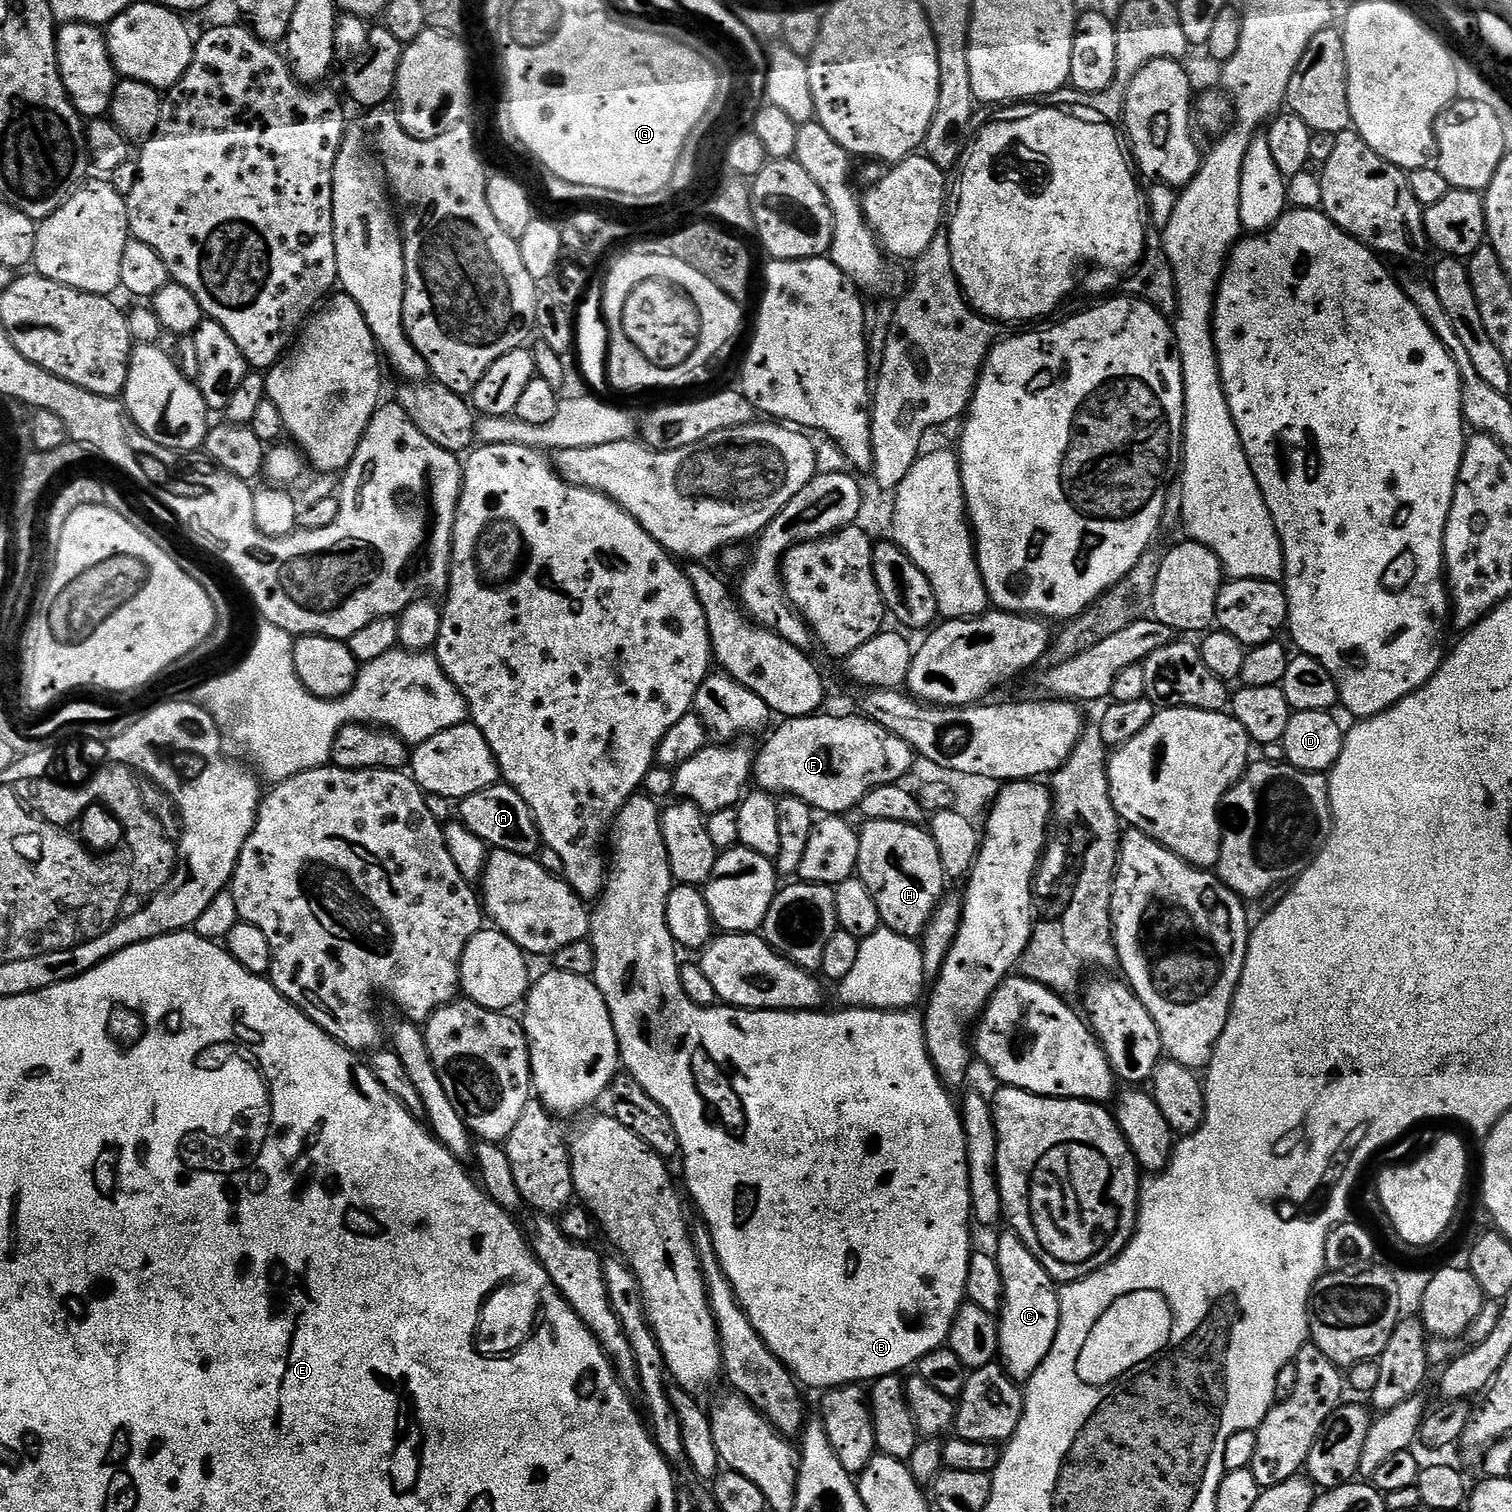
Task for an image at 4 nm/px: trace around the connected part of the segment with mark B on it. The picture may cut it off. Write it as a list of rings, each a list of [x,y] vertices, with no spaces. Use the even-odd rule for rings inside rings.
[[[637,794],[637,795],[635,795],[635,796],[631,796],[631,798],[629,798],[629,800],[628,800],[628,801],[627,801],[627,802],[626,802],[626,806],[622,806],[622,810],[621,810],[621,811],[620,811],[620,812],[619,812],[619,813],[618,813],[618,814],[617,814],[617,815],[616,815],[616,820],[615,820],[615,821],[614,821],[614,823],[612,823],[612,827],[611,827],[611,829],[610,829],[610,871],[609,871],[609,872],[608,872],[608,873],[607,873],[607,876],[606,876],[606,883],[605,883],[605,886],[604,886],[604,891],[603,891],[603,893],[602,893],[602,895],[601,895],[601,897],[600,897],[600,899],[599,899],[599,901],[598,901],[598,903],[597,903],[597,904],[596,904],[596,905],[595,905],[595,908],[594,908],[594,911],[593,911],[593,912],[592,912],[592,913],[591,913],[591,916],[590,916],[590,943],[591,943],[591,946],[592,946],[592,949],[593,949],[593,950],[594,950],[594,954],[595,954],[595,955],[596,955],[596,970],[595,970],[595,973],[594,973],[594,979],[595,979],[595,981],[596,981],[596,985],[597,985],[597,986],[598,986],[598,990],[599,990],[599,991],[600,991],[600,992],[601,992],[601,994],[602,994],[602,995],[604,995],[604,1001],[605,1001],[605,1002],[606,1002],[606,1006],[607,1006],[607,1007],[608,1007],[608,1009],[609,1009],[609,1010],[610,1010],[610,1018],[611,1018],[611,1019],[612,1019],[612,1021],[613,1021],[613,1022],[614,1022],[614,1034],[615,1034],[615,1035],[616,1035],[616,1041],[617,1041],[617,1042],[618,1042],[618,1046],[619,1046],[619,1047],[620,1047],[620,1063],[621,1063],[621,1065],[622,1065],[622,1068],[623,1068],[623,1071],[624,1071],[624,1072],[625,1072],[625,1073],[627,1073],[627,1075],[630,1075],[630,1076],[632,1076],[632,1077],[633,1077],[633,1078],[634,1078],[634,1079],[636,1079],[636,1081],[637,1081],[637,1082],[638,1082],[638,1086],[642,1086],[642,1090],[646,1090],[646,1094],[650,1094],[650,1098],[654,1098],[654,1102],[658,1102],[658,1106],[662,1106],[662,1110],[666,1110],[666,1114],[670,1114],[670,1122],[674,1122],[674,1130],[678,1130],[678,1142],[679,1142],[679,1143],[680,1143],[680,1156],[681,1156],[681,1157],[682,1157],[682,1161],[683,1161],[683,1160],[684,1160],[684,1184],[685,1184],[685,1185],[684,1185],[684,1184],[683,1184],[683,1187],[684,1187],[684,1188],[685,1188],[685,1189],[686,1189],[686,1192],[687,1192],[687,1188],[686,1188],[686,1187],[688,1187],[688,1192],[689,1192],[689,1194],[690,1194],[690,1195],[692,1195],[692,1200],[693,1200],[693,1202],[694,1202],[694,1203],[696,1203],[696,1208],[697,1208],[697,1210],[698,1210],[698,1211],[700,1211],[700,1216],[701,1216],[701,1218],[702,1218],[702,1219],[704,1219],[704,1220],[701,1220],[701,1221],[702,1221],[702,1224],[703,1224],[703,1227],[705,1227],[705,1228],[707,1228],[707,1229],[708,1229],[708,1233],[709,1233],[709,1234],[710,1234],[710,1238],[711,1238],[711,1239],[712,1239],[712,1251],[713,1251],[713,1252],[715,1252],[715,1254],[716,1254],[716,1257],[717,1257],[717,1258],[718,1258],[718,1262],[719,1262],[719,1263],[720,1263],[720,1265],[721,1265],[721,1266],[722,1266],[722,1270],[723,1270],[723,1271],[724,1271],[724,1273],[725,1273],[725,1274],[726,1274],[726,1278],[727,1278],[727,1279],[728,1279],[728,1281],[729,1281],[729,1282],[730,1282],[730,1286],[731,1286],[731,1287],[732,1287],[732,1289],[733,1289],[733,1290],[734,1290],[734,1294],[735,1294],[735,1295],[736,1295],[736,1297],[737,1297],[737,1298],[738,1298],[738,1302],[739,1302],[739,1303],[740,1303],[740,1304],[741,1304],[741,1305],[742,1305],[742,1307],[744,1307],[744,1313],[746,1313],[746,1315],[747,1315],[747,1316],[748,1316],[748,1317],[749,1317],[749,1318],[750,1318],[750,1326],[754,1326],[754,1330],[758,1330],[758,1334],[759,1334],[759,1335],[760,1335],[760,1337],[761,1337],[761,1338],[762,1338],[762,1342],[766,1342],[766,1346],[767,1346],[767,1347],[768,1347],[768,1349],[770,1349],[770,1351],[771,1351],[771,1352],[773,1352],[773,1353],[774,1353],[774,1355],[775,1355],[775,1356],[776,1356],[776,1357],[778,1357],[778,1359],[780,1359],[780,1361],[782,1361],[782,1363],[784,1363],[784,1366],[785,1366],[785,1368],[787,1368],[787,1369],[788,1369],[788,1371],[789,1371],[789,1372],[791,1372],[791,1373],[792,1373],[792,1375],[793,1375],[793,1376],[795,1376],[795,1377],[796,1377],[796,1379],[797,1379],[797,1381],[799,1381],[799,1383],[800,1383],[800,1384],[801,1384],[801,1385],[803,1385],[803,1387],[804,1387],[804,1388],[805,1388],[805,1389],[808,1389],[808,1388],[820,1388],[820,1389],[819,1389],[819,1390],[827,1390],[827,1389],[830,1389],[830,1388],[840,1388],[840,1387],[841,1387],[841,1386],[842,1386],[842,1385],[844,1385],[844,1384],[859,1384],[859,1385],[863,1385],[863,1384],[864,1384],[864,1383],[865,1383],[865,1381],[864,1381],[864,1380],[868,1380],[868,1381],[867,1381],[867,1382],[875,1382],[875,1381],[877,1381],[877,1380],[880,1380],[880,1379],[882,1379],[882,1378],[883,1378],[883,1377],[884,1377],[884,1376],[895,1376],[895,1375],[897,1375],[897,1374],[904,1374],[904,1373],[907,1373],[907,1372],[908,1372],[908,1371],[909,1371],[909,1369],[911,1369],[911,1368],[912,1368],[912,1367],[913,1367],[913,1366],[915,1366],[915,1365],[917,1365],[917,1364],[919,1364],[919,1362],[920,1362],[920,1360],[921,1360],[921,1359],[922,1359],[922,1358],[926,1358],[926,1354],[930,1354],[930,1353],[931,1353],[931,1352],[933,1352],[933,1351],[934,1351],[934,1350],[938,1350],[938,1349],[939,1349],[939,1348],[943,1348],[943,1347],[945,1347],[945,1345],[947,1345],[947,1343],[948,1343],[948,1335],[949,1335],[949,1334],[950,1334],[950,1326],[954,1326],[954,1318],[955,1318],[955,1317],[956,1317],[956,1315],[957,1315],[957,1314],[958,1314],[958,1310],[959,1310],[959,1309],[960,1309],[960,1308],[961,1308],[961,1307],[962,1307],[962,1305],[963,1305],[963,1304],[964,1304],[964,1303],[965,1303],[965,1302],[966,1302],[966,1297],[967,1297],[967,1276],[968,1276],[968,1271],[970,1271],[970,1270],[971,1270],[971,1258],[972,1258],[972,1256],[973,1256],[973,1253],[974,1253],[974,1247],[972,1247],[972,1228],[973,1228],[973,1224],[974,1224],[974,1221],[973,1221],[973,1218],[972,1218],[972,1203],[971,1203],[971,1202],[970,1202],[970,1170],[969,1170],[969,1169],[968,1169],[968,1159],[967,1159],[967,1158],[966,1158],[966,1134],[965,1134],[965,1133],[964,1133],[964,1118],[963,1118],[963,1115],[962,1115],[962,1112],[961,1112],[961,1109],[960,1109],[960,1108],[959,1108],[959,1107],[958,1107],[958,1104],[957,1104],[957,1101],[956,1101],[956,1104],[955,1104],[955,1102],[954,1102],[954,1101],[952,1101],[952,1096],[953,1096],[953,1093],[952,1093],[952,1092],[951,1092],[951,1091],[950,1091],[950,1089],[949,1089],[949,1088],[948,1088],[948,1087],[947,1087],[947,1086],[945,1086],[945,1085],[944,1085],[944,1083],[943,1083],[943,1082],[941,1082],[941,1080],[940,1080],[940,1075],[939,1075],[939,1074],[937,1074],[937,1072],[936,1072],[936,1067],[935,1067],[935,1066],[934,1066],[934,1062],[933,1062],[933,1061],[932,1061],[932,1059],[931,1059],[931,1058],[930,1058],[930,1054],[929,1054],[929,1053],[928,1053],[928,1047],[927,1047],[927,1046],[926,1046],[926,1034],[925,1034],[925,1033],[924,1033],[924,1017],[923,1017],[923,1015],[921,1015],[921,1013],[920,1013],[920,1012],[919,1012],[919,1011],[916,1011],[916,1010],[903,1010],[903,1011],[888,1011],[888,1010],[886,1010],[886,1009],[872,1009],[872,1008],[854,1008],[854,1007],[845,1007],[845,1006],[844,1006],[844,1007],[841,1007],[841,1008],[840,1008],[840,1010],[841,1010],[841,1012],[824,1012],[824,1011],[825,1011],[825,1010],[813,1010],[813,1011],[811,1011],[811,1012],[773,1012],[773,1011],[771,1011],[771,1010],[757,1010],[757,1009],[755,1009],[755,1008],[734,1008],[734,1007],[731,1007],[731,1006],[713,1006],[713,1007],[711,1007],[711,1008],[703,1008],[703,1007],[702,1007],[702,1006],[698,1006],[698,1005],[697,1005],[697,1004],[695,1004],[695,1003],[694,1003],[694,1002],[693,1002],[693,1000],[691,1000],[691,999],[690,999],[690,998],[686,998],[686,990],[682,990],[682,982],[681,982],[681,981],[680,981],[680,966],[681,966],[681,961],[680,961],[680,960],[679,960],[679,959],[677,959],[677,960],[676,960],[676,952],[677,952],[677,953],[678,953],[678,945],[677,945],[677,943],[676,943],[676,940],[675,940],[675,939],[674,939],[674,937],[672,937],[672,935],[671,935],[671,934],[670,934],[670,930],[669,930],[669,929],[668,929],[668,919],[667,919],[667,918],[666,918],[666,902],[667,902],[667,901],[668,901],[668,895],[669,895],[669,894],[670,894],[670,893],[671,893],[671,892],[672,892],[672,890],[673,890],[673,887],[674,887],[674,881],[673,881],[673,878],[672,878],[672,871],[671,871],[671,870],[670,870],[670,862],[669,862],[669,861],[668,861],[668,855],[667,855],[667,854],[666,854],[666,842],[665,842],[665,841],[664,841],[664,839],[663,839],[663,838],[662,838],[662,826],[661,826],[661,825],[660,825],[660,814],[661,814],[661,811],[662,811],[662,808],[661,808],[661,805],[660,805],[660,804],[659,804],[659,803],[657,803],[657,801],[656,801],[656,800],[655,800],[655,799],[653,799],[653,798],[652,798],[652,797],[651,797],[651,796],[649,796],[649,795],[647,795],[647,794]]]

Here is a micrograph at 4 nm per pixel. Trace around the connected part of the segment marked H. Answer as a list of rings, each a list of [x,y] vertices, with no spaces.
[[[869,820],[863,826],[865,828],[859,829],[860,845],[856,872],[859,880],[866,886],[866,890],[870,890],[870,898],[874,898],[874,906],[878,906],[881,925],[900,935],[911,938],[923,937],[926,926],[932,920],[934,910],[946,895],[944,889],[946,877],[942,870],[942,858],[938,858],[938,846],[934,842],[931,831],[915,824],[885,820]]]

